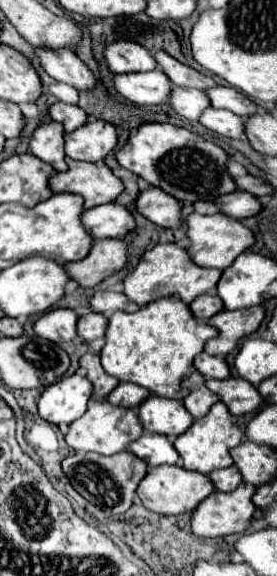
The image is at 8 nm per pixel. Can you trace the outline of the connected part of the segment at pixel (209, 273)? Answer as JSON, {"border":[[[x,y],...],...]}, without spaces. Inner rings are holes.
{"border":[[[158,244],[156,248],[148,250],[136,270],[124,278],[124,294],[132,298],[140,308],[150,304],[152,300],[158,300],[162,296],[178,294],[186,304],[190,304],[194,298],[214,292],[216,284],[222,276],[222,270],[212,270],[212,268],[202,268],[194,264],[188,256],[188,250],[178,246],[178,244]],[[156,286],[162,286],[162,290],[156,290]]]}

